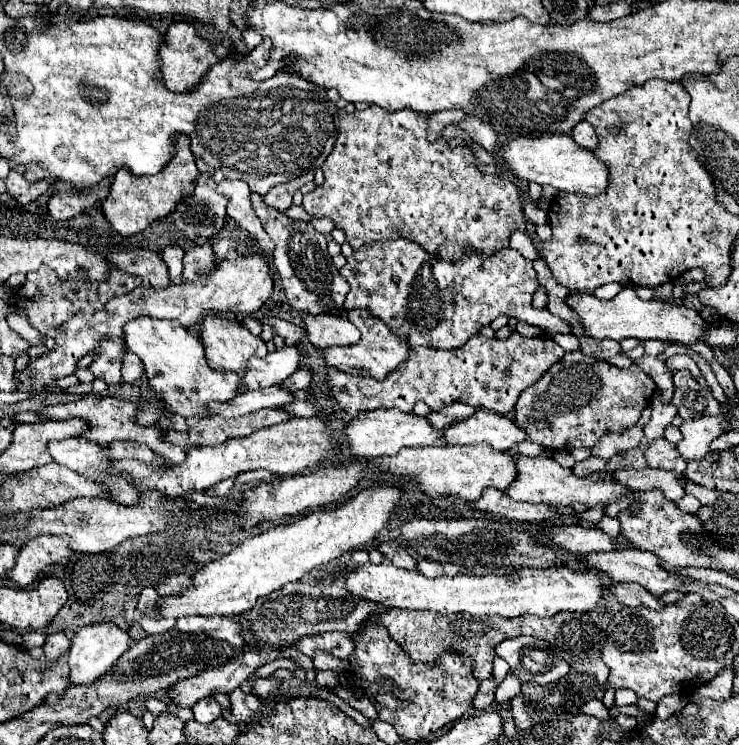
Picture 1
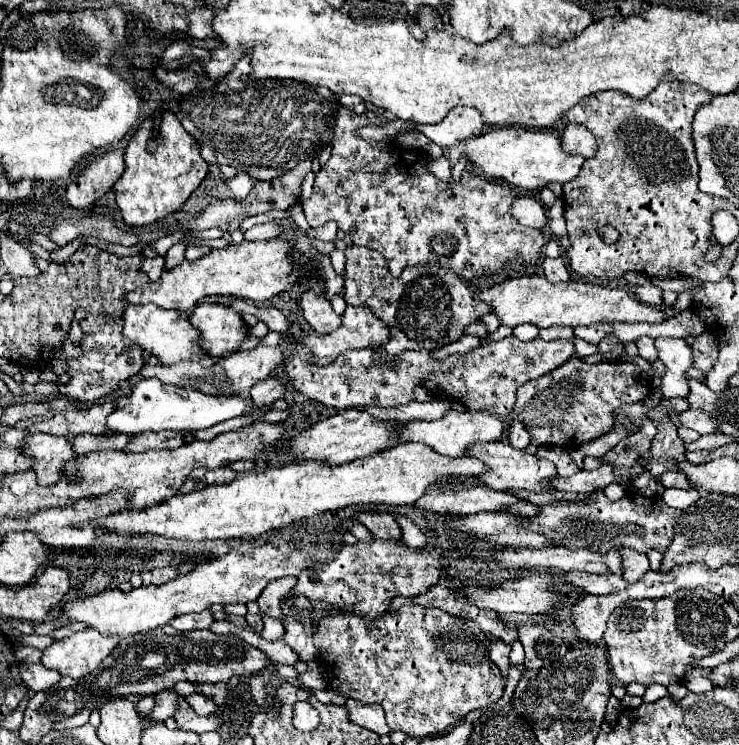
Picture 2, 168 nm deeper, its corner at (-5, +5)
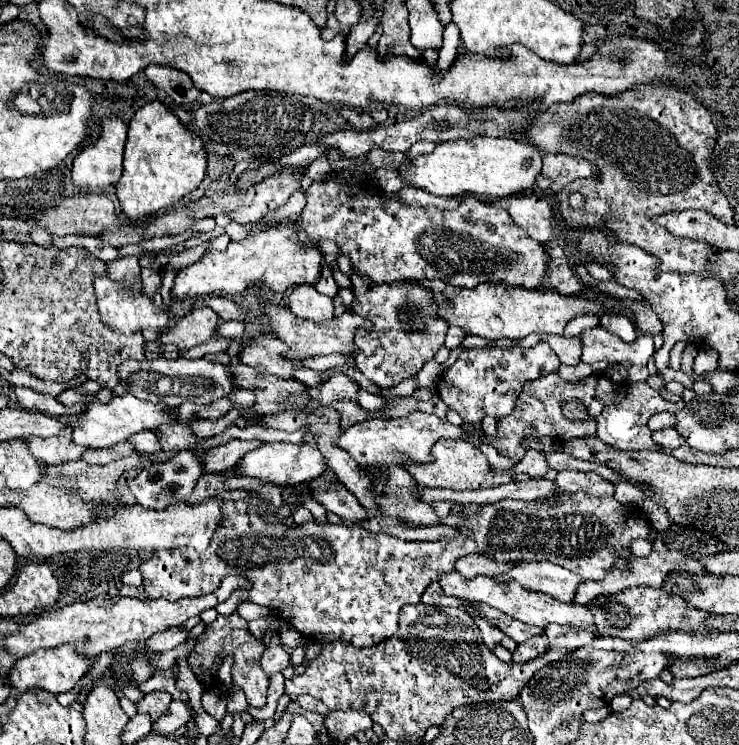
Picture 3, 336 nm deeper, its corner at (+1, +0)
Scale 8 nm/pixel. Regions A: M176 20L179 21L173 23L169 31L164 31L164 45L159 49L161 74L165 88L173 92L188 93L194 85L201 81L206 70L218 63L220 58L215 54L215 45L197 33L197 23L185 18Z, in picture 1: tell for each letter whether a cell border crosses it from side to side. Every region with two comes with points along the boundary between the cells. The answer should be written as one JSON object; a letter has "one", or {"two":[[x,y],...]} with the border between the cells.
{"A":"one"}

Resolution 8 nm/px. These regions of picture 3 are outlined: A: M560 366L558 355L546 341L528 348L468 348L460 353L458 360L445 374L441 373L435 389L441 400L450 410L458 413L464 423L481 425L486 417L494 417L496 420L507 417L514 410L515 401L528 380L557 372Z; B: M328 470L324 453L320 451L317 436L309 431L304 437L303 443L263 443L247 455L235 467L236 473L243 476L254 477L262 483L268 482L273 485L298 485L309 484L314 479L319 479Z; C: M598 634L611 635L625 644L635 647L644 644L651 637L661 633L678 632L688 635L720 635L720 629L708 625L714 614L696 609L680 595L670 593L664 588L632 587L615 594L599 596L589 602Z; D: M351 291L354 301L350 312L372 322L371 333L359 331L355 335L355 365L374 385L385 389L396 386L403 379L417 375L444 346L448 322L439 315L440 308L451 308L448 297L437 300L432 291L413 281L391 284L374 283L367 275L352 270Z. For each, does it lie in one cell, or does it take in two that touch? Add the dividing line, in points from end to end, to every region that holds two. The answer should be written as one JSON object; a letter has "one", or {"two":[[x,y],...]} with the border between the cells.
{"A":"one","B":"one","C":"one","D":"one"}

